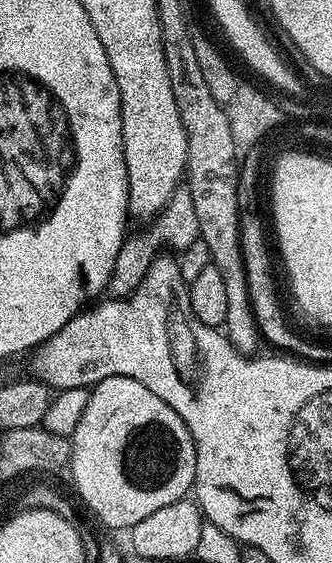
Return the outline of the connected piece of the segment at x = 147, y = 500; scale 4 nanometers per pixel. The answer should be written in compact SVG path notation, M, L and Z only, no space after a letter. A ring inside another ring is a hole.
M119 374L118 376L110 376L91 387L86 400L86 412L82 412L82 420L78 420L78 428L74 428L70 441L72 482L76 485L81 500L106 525L113 526L116 530L122 529L123 526L124 529L131 528L134 524L138 524L138 520L146 520L146 516L150 516L150 512L158 512L158 508L166 508L166 504L174 504L193 489L196 480L196 445L182 420L182 416L178 416L178 412L174 412L174 408L170 408L170 404L166 404L166 400L158 400L158 396L154 396L154 392L150 392L150 388L146 388L146 384L138 384L138 380L130 380Z

